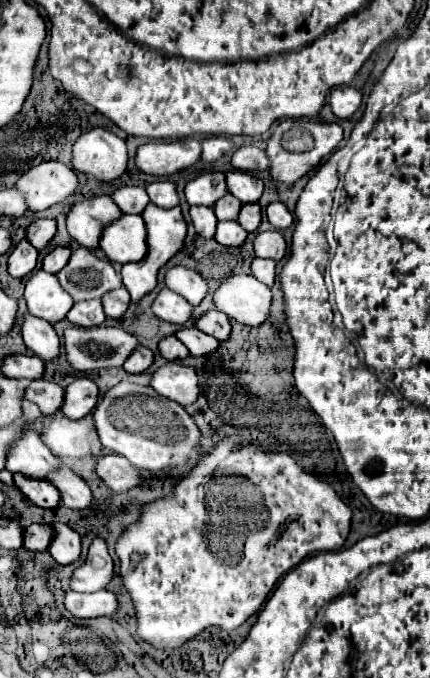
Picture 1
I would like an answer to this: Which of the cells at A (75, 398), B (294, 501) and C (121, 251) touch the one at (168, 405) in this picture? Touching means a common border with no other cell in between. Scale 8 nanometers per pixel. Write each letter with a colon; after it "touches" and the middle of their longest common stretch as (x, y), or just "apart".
A: touches (96, 403)
B: touches (199, 459)
C: apart

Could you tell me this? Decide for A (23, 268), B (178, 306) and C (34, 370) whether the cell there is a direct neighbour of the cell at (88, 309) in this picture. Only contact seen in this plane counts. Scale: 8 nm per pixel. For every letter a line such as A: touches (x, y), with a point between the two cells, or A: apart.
A: apart
B: apart
C: apart

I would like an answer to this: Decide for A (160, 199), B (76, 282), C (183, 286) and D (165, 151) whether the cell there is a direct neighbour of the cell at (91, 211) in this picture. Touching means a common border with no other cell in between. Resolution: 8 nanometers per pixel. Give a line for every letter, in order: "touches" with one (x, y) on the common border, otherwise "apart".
A: apart
B: touches (87, 248)
C: apart
D: apart

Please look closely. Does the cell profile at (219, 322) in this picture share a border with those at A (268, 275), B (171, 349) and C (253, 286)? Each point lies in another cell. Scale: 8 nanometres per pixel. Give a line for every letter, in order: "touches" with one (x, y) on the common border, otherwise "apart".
A: apart
B: apart
C: touches (224, 313)

